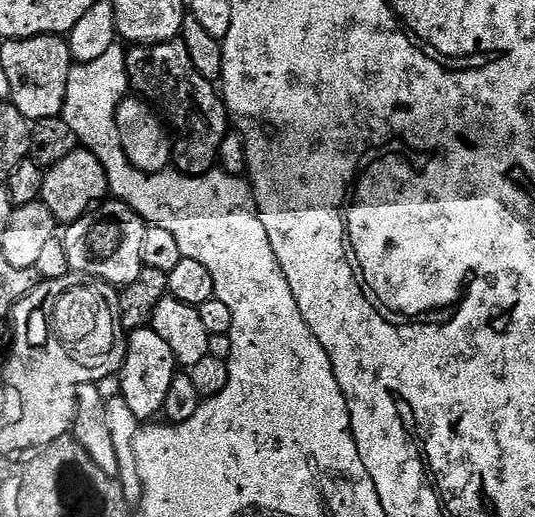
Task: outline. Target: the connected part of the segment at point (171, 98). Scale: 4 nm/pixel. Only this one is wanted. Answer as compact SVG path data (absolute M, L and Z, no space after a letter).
M183 40L132 45L129 50L124 57L129 86L143 100L162 111L165 118L172 117L171 128L180 132L180 141L178 137L178 143L172 147L175 168L190 177L213 172L222 139L230 131L228 108L224 106L224 98L217 86L198 75L194 63L190 63L190 51L186 51Z

